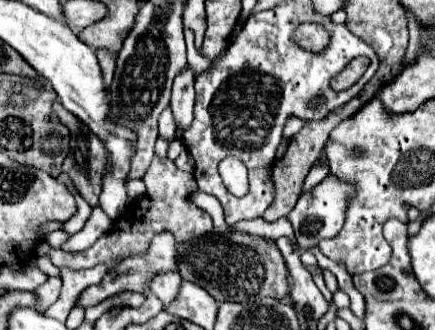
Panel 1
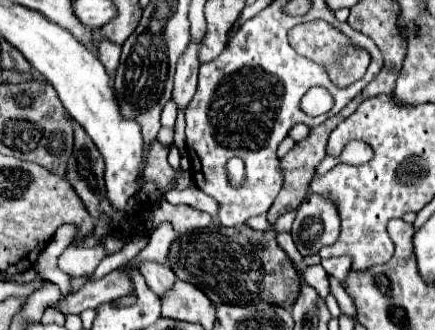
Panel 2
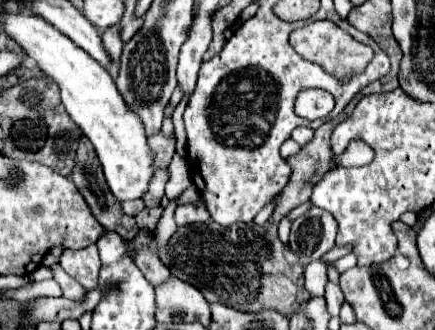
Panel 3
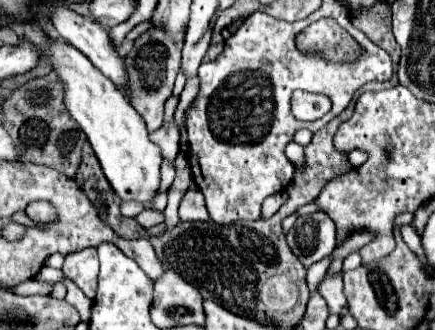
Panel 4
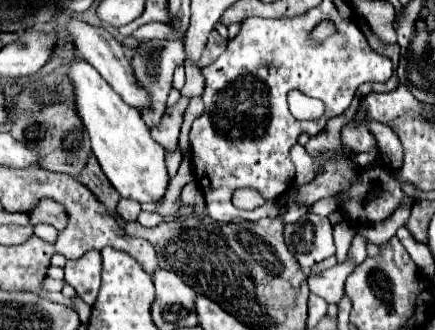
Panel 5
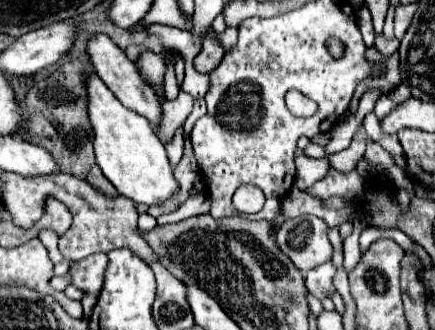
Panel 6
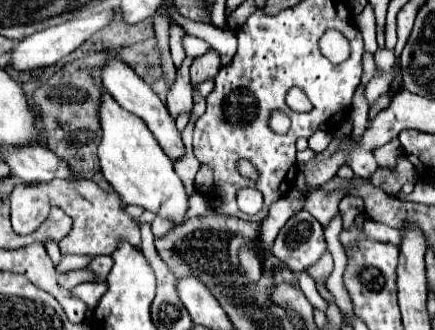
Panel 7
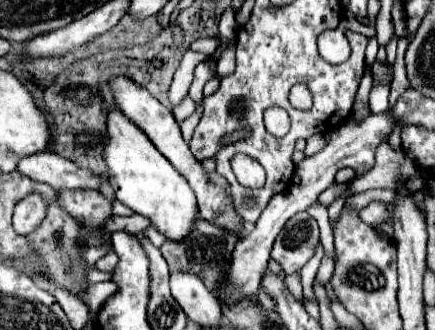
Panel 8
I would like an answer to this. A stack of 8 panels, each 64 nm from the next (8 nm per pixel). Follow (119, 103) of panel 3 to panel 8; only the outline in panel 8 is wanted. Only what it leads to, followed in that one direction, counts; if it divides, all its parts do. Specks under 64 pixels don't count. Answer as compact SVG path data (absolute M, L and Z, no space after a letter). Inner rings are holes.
M112 110L108 116L108 146L104 148L104 160L112 172L110 186L114 196L132 208L136 214L150 220L166 240L180 242L184 240L198 220L198 202L190 184L164 160L164 156L156 150L156 146L128 120L120 110Z

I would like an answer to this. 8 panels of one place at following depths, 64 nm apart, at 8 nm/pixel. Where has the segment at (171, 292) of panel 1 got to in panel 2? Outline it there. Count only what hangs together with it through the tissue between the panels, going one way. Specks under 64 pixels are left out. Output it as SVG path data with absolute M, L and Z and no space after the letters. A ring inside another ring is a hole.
M142 262L140 264L140 272L146 278L146 284L158 294L164 296L166 290L172 288L172 284L176 282L176 274L164 266L164 264L156 264L156 262Z

